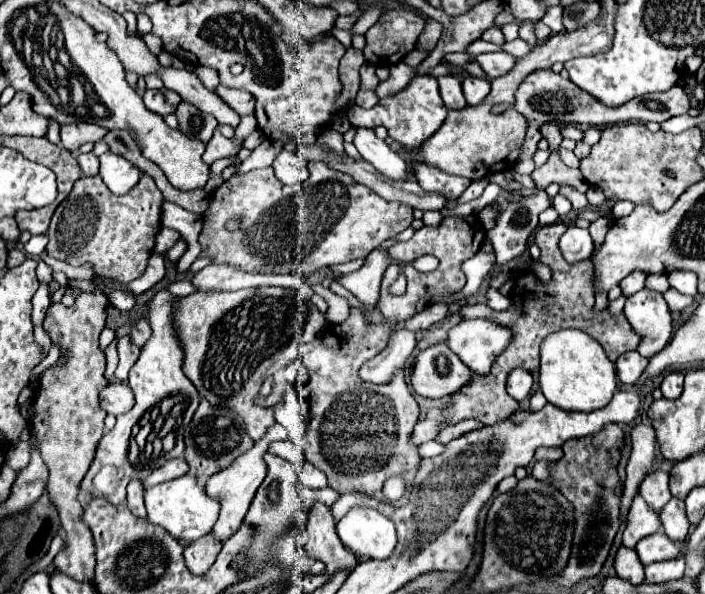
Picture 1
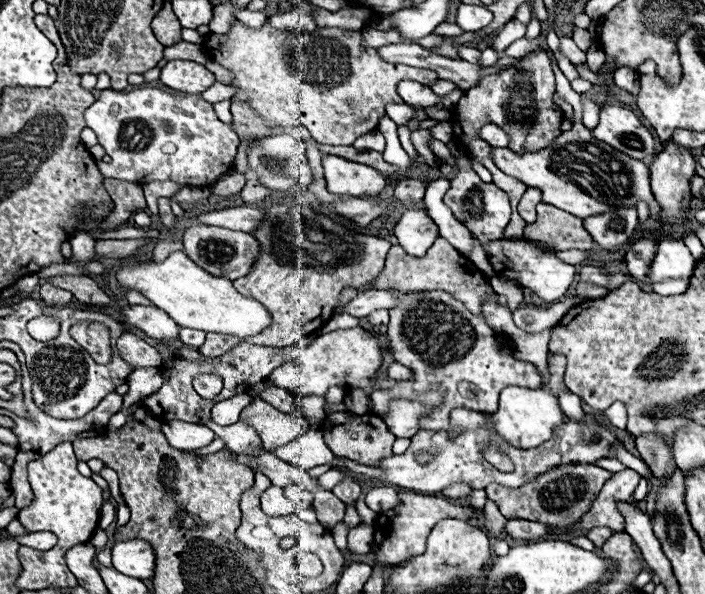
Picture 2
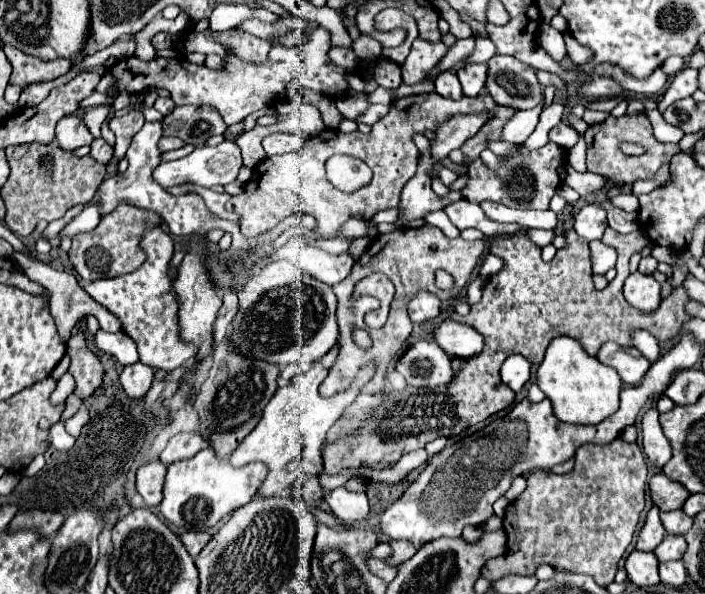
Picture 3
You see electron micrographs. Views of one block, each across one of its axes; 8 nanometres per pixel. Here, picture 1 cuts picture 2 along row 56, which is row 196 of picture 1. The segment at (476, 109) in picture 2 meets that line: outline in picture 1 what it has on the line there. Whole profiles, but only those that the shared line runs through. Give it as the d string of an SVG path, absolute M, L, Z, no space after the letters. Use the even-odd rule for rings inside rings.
M540 190L524 196L520 202L510 202L500 210L494 228L486 234L496 250L496 262L500 266L518 258L526 250L528 238L538 226L538 214L550 206L552 200Z

